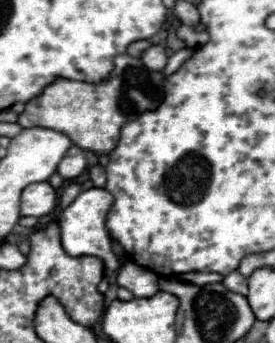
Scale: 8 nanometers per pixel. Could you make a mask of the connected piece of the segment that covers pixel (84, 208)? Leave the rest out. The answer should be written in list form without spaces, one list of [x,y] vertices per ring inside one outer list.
[[[100,187],[84,189],[58,217],[64,251],[68,255],[72,255],[72,257],[80,257],[80,255],[100,257],[104,261],[104,265],[106,265],[106,275],[108,277],[112,273],[116,273],[118,267],[120,267],[120,261],[112,253],[110,235],[108,235],[108,229],[106,229],[106,215],[108,215],[112,203],[114,203],[114,197],[106,189],[100,189]]]

